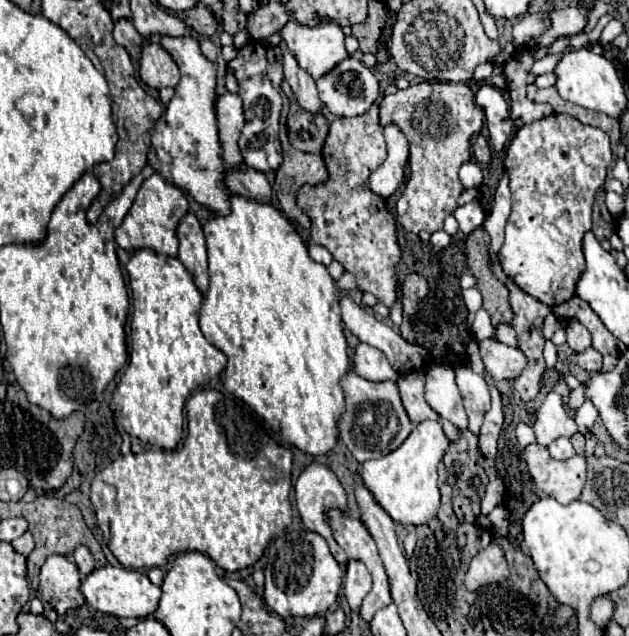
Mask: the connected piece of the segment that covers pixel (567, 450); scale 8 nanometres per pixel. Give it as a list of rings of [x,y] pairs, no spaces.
[[[559,437],[549,445],[549,453],[553,459],[563,461],[563,459],[571,459],[575,455],[575,449],[567,437]]]

